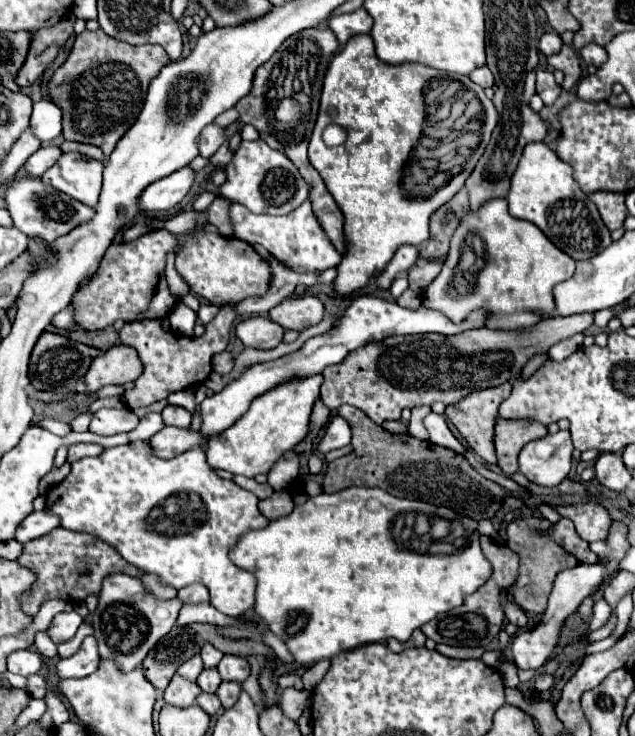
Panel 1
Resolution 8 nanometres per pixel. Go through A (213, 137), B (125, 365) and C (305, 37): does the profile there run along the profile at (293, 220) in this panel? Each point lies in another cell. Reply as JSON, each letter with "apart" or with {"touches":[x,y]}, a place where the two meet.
{"A":"apart","B":"apart","C":{"touches":[322,228]}}

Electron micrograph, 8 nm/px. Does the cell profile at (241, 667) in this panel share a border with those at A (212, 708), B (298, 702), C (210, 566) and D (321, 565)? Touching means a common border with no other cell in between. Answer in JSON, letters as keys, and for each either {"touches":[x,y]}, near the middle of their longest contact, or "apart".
{"A":"apart","B":"apart","C":"apart","D":"apart"}

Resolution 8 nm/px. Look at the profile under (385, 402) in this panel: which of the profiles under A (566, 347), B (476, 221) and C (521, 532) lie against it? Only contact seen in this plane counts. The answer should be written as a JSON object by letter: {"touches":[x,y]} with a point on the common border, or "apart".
{"A":{"touches":[566,338]},"B":{"touches":[516,329]},"C":"apart"}

